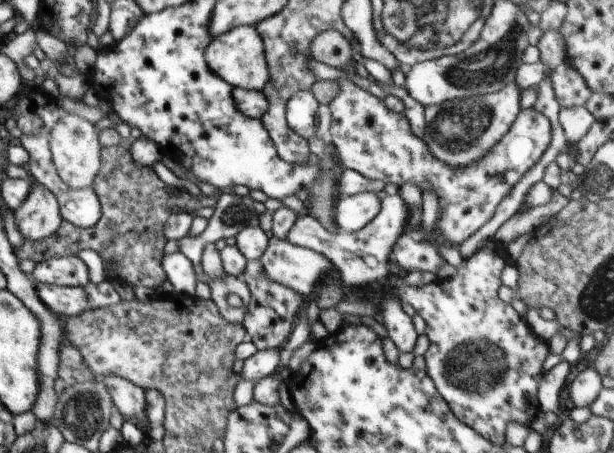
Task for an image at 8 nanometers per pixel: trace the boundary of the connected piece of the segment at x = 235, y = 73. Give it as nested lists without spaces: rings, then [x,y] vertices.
[[[241,25],[211,41],[205,51],[209,68],[233,87],[262,90],[269,80],[265,47],[255,25]]]

